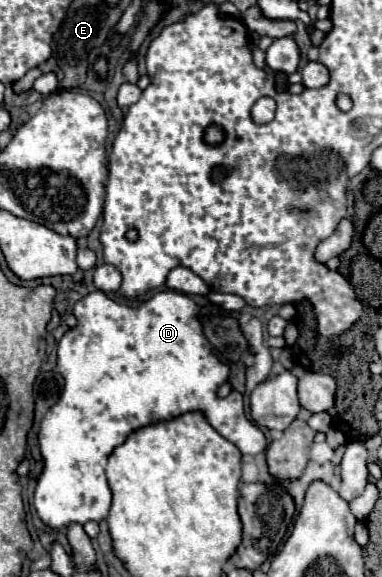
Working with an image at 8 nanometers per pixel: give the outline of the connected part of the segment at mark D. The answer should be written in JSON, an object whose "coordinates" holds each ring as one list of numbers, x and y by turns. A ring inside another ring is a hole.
{"coordinates":[[95,291,95,293,89,293,87,297,83,297,81,301,75,303,73,307,73,315,77,319,77,325,73,329,69,329,61,341,59,341,59,361,57,361,57,369,59,373,63,375,65,379,65,389,63,389,63,395,59,397,59,401,45,413,43,421,41,421,41,427,39,427,39,447,41,447,41,455,43,455,43,473,39,475,37,479,37,489,35,489,35,509,41,517,41,521,53,529,61,529,61,527,67,527,69,523,81,523,85,525,87,521,101,521,107,517,107,511,111,507,111,491,107,487,107,479,105,479,105,465,107,465,107,457,111,455,111,451,121,445,127,435,143,425,149,425,153,421,161,421,161,419,169,419,169,417,177,417,185,411,205,411,207,415,207,421,225,437,229,439,231,443,235,443,239,447,241,453,247,453,247,455,257,455,261,451,265,451,265,435,261,433,261,429,247,419,245,415,245,409,243,409,243,397,241,393,233,391,229,393,225,399,217,399,217,389,227,381,227,375,229,375,229,367,219,363,213,355,211,355,211,345,207,343,207,339,203,337,201,333,201,321,197,319,197,313,199,313,199,307,183,293,177,293,177,291,159,291,155,293,151,299,143,301,139,307,127,307,127,305,121,305,121,303,115,303,113,299,109,299,103,291]]}

